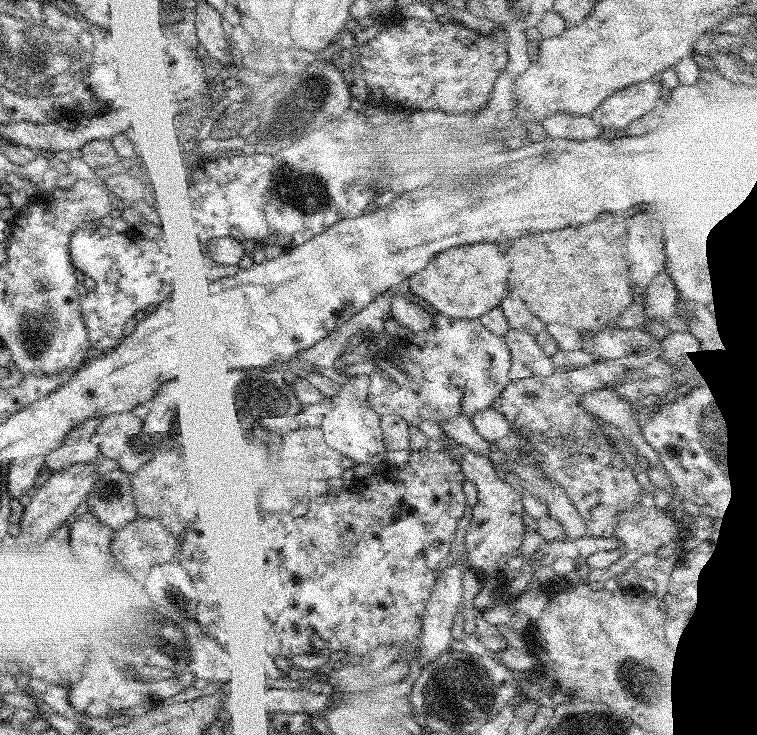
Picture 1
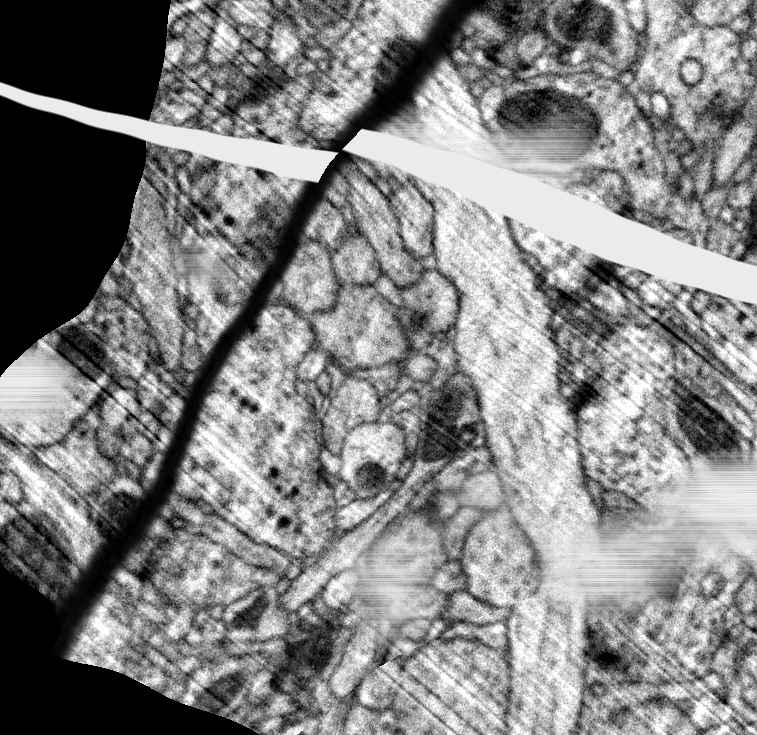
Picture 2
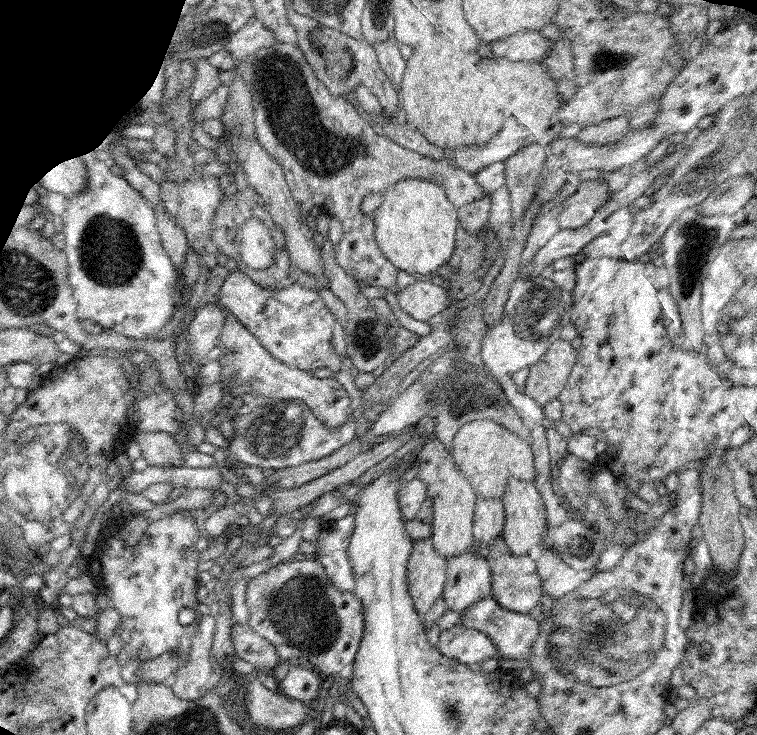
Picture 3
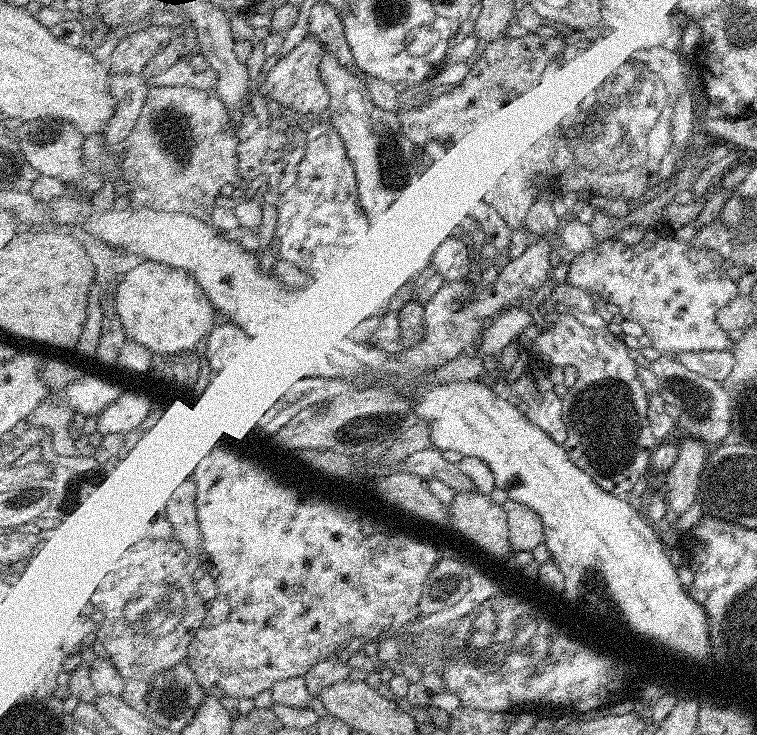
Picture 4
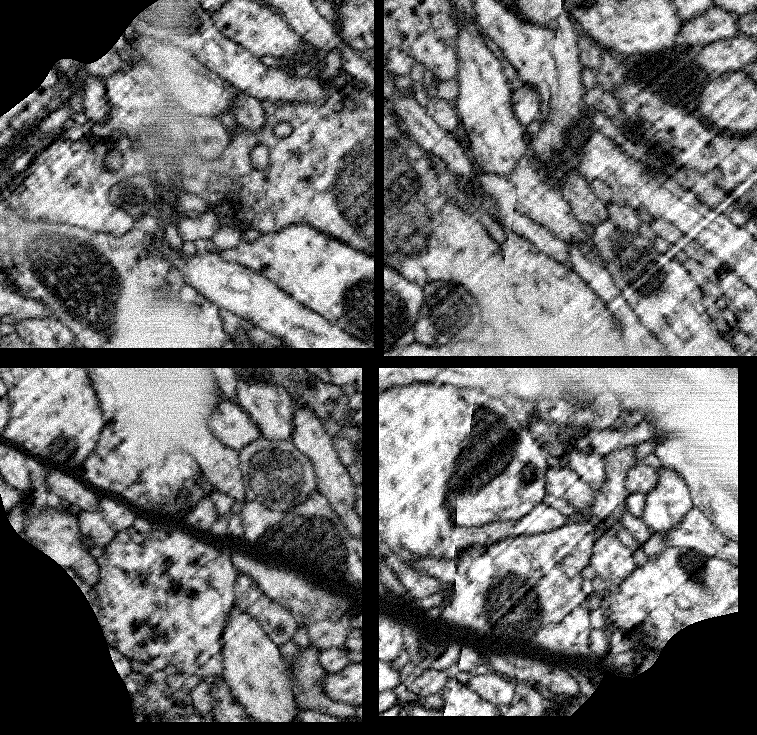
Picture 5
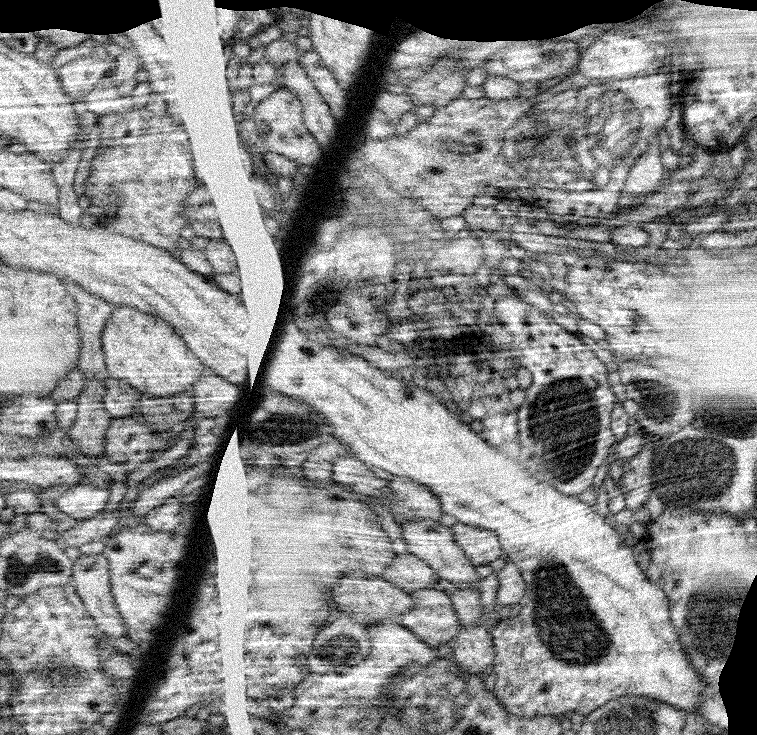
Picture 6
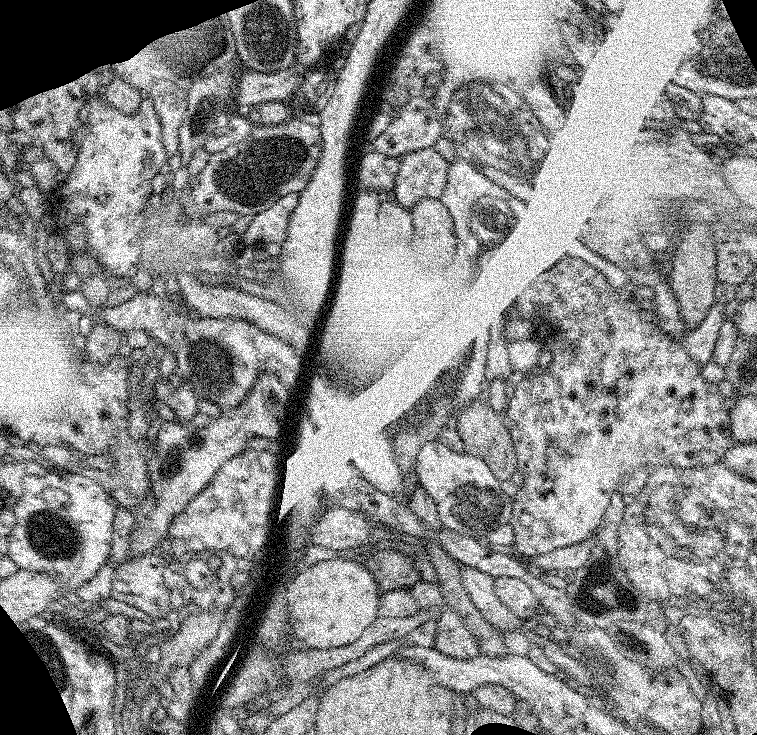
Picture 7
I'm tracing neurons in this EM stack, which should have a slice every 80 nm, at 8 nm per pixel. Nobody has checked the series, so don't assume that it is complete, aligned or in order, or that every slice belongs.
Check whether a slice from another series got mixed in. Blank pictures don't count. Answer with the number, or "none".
5

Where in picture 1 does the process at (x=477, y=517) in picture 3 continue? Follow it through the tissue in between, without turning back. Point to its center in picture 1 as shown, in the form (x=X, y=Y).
(x=110, y=501)

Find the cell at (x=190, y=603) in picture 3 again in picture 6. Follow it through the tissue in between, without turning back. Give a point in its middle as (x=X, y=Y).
(x=606, y=292)

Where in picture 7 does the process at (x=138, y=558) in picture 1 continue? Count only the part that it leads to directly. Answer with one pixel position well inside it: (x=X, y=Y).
(x=434, y=241)

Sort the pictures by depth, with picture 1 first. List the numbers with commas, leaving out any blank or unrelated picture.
1, 2, 6, 4, 7, 3

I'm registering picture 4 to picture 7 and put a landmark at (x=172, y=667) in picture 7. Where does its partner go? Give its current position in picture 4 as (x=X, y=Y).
(x=221, y=76)

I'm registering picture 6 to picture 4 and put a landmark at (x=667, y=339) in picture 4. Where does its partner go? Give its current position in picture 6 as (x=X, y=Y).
(x=625, y=342)

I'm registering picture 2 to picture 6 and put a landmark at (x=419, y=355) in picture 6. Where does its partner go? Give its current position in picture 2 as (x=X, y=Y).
(x=572, y=312)

